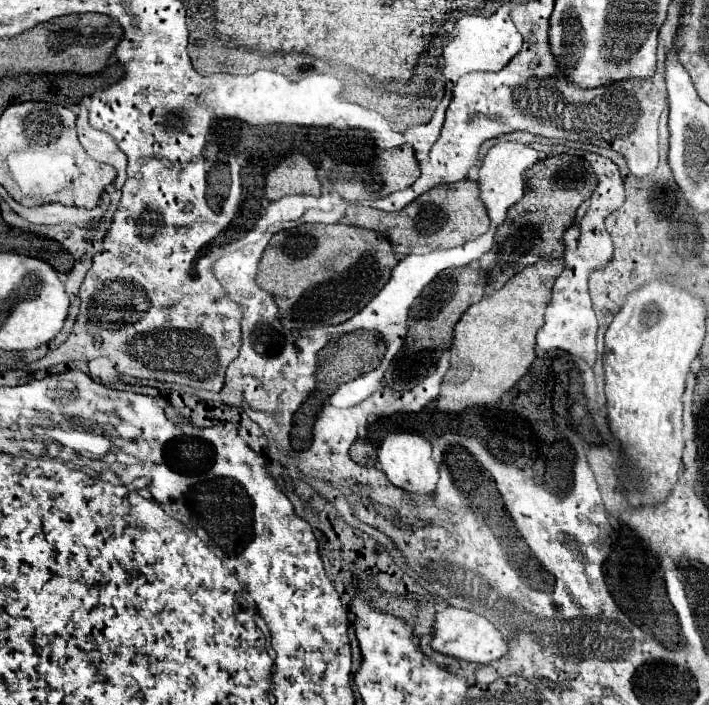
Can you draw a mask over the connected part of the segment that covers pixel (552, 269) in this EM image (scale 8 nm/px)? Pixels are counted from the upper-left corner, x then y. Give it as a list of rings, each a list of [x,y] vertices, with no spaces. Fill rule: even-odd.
[[[542,258],[534,266],[526,266],[514,278],[508,280],[498,292],[484,296],[480,302],[472,304],[460,322],[454,328],[454,340],[450,348],[450,370],[444,376],[438,394],[438,410],[442,412],[462,412],[464,408],[472,408],[476,404],[494,404],[504,392],[508,392],[530,368],[534,362],[534,346],[536,332],[544,326],[544,312],[552,298],[554,280],[562,274],[564,260],[562,258]]]

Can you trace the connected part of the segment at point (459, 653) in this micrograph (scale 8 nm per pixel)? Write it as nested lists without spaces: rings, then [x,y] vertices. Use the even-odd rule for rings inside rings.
[[[448,606],[438,612],[436,622],[434,622],[432,648],[442,654],[470,660],[470,662],[478,662],[478,664],[490,664],[508,652],[506,640],[502,638],[500,630],[490,620],[486,620],[484,616],[480,616],[472,610],[454,608],[454,606]]]

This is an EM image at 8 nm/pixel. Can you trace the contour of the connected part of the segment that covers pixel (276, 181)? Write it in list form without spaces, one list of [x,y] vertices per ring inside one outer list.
[[[292,154],[284,158],[266,176],[266,198],[278,200],[288,194],[312,194],[320,196],[320,182],[316,178],[316,168],[304,154]]]

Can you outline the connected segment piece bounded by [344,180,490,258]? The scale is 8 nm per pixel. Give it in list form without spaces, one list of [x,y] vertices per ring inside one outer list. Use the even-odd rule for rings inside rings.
[[[460,180],[454,184],[440,184],[438,188],[432,188],[426,194],[418,196],[414,202],[402,208],[402,212],[380,212],[376,208],[350,206],[346,210],[344,222],[382,232],[384,236],[390,238],[400,258],[416,250],[458,246],[458,244],[478,238],[490,228],[488,210],[484,208],[484,202],[480,200],[480,184],[470,182],[470,180]]]

